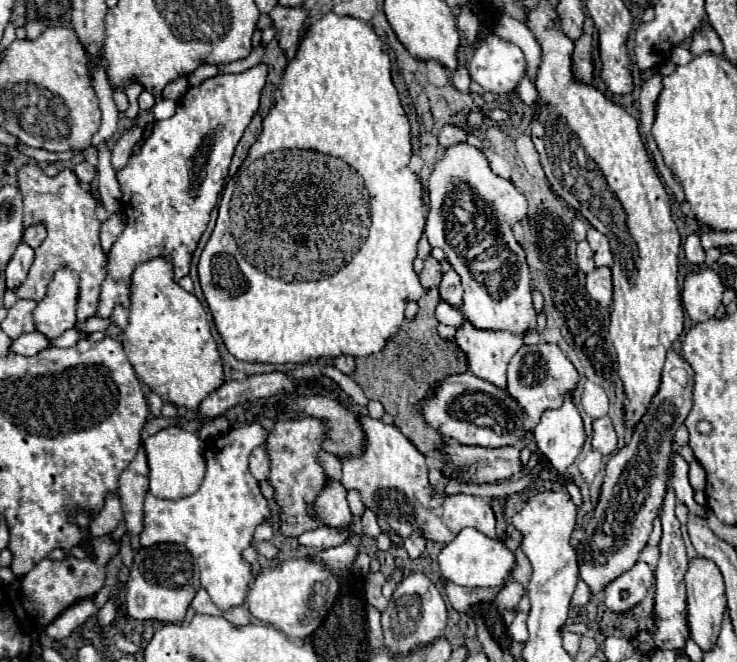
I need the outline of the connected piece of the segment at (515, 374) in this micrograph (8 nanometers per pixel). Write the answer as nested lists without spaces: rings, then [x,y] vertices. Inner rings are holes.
[[[523,344],[517,354],[511,358],[507,368],[507,392],[517,398],[523,406],[525,414],[537,424],[541,412],[547,408],[561,406],[565,394],[571,394],[579,382],[579,374],[575,366],[567,360],[567,356],[555,344]]]

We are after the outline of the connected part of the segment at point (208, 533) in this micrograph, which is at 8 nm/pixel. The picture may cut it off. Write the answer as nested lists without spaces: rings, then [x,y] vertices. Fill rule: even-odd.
[[[259,424],[233,428],[207,444],[207,472],[201,488],[187,498],[161,500],[153,494],[145,498],[145,528],[141,546],[159,542],[177,542],[187,546],[201,568],[201,586],[209,592],[213,604],[225,612],[243,606],[251,582],[251,564],[241,558],[241,550],[253,540],[253,530],[269,518],[269,504],[259,490],[259,482],[249,474],[247,458],[253,448],[267,440],[269,432]]]

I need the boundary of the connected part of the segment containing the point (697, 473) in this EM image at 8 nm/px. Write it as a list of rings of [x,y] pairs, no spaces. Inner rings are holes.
[[[693,460],[691,464],[689,464],[689,482],[691,482],[691,486],[697,490],[697,488],[703,488],[705,486],[705,470],[703,470],[703,466],[697,462],[697,460]]]

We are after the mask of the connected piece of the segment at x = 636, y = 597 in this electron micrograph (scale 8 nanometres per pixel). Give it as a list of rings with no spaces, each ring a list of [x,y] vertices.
[[[637,562],[631,570],[623,572],[619,578],[603,588],[605,606],[613,612],[623,612],[639,604],[653,580],[653,572],[645,562]]]

